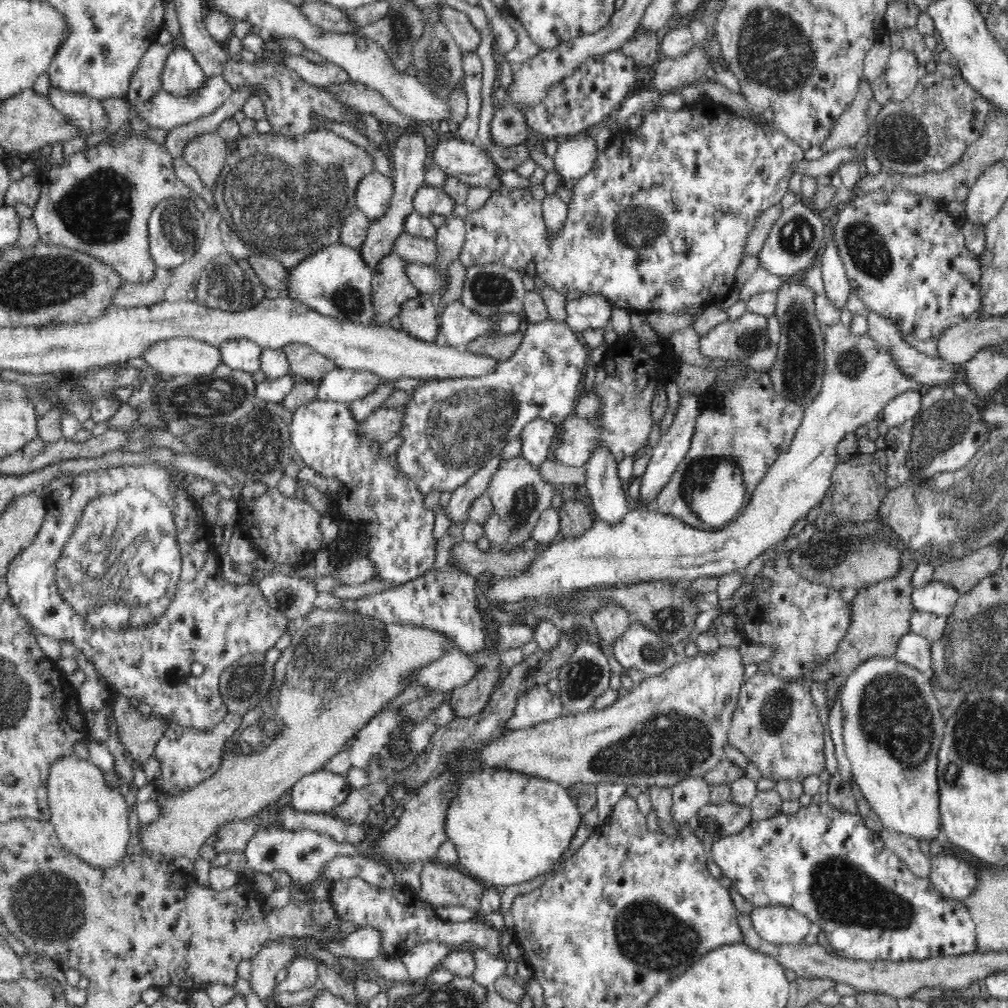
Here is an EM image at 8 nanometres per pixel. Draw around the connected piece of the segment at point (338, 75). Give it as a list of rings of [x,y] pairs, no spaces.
[[[288,55],[283,64],[295,70],[306,82],[319,87],[350,81],[344,69],[328,60],[316,64],[304,57]]]

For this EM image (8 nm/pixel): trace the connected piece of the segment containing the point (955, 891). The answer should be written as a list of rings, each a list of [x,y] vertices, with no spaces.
[[[938,854],[930,858],[932,868],[929,878],[936,891],[949,898],[949,901],[966,902],[966,898],[976,890],[978,882],[970,866],[950,854]]]

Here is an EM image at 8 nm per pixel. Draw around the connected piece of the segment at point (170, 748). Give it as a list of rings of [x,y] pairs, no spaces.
[[[228,713],[220,724],[209,729],[195,729],[192,727],[180,727],[168,729],[164,736],[156,742],[155,758],[160,762],[162,787],[164,794],[176,794],[176,790],[188,790],[188,786],[196,786],[198,782],[204,782],[212,774],[216,774],[220,766],[220,756],[224,755],[224,744],[236,728],[240,726],[241,715]]]

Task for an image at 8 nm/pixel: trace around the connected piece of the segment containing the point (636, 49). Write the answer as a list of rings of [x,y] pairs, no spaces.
[[[635,32],[619,49],[622,53],[632,57],[636,61],[636,68],[642,72],[642,68],[654,66],[651,74],[655,74],[655,66],[658,64],[658,38],[653,34]]]

